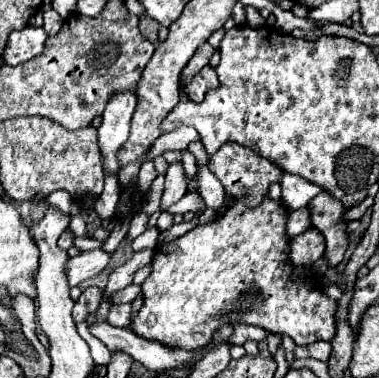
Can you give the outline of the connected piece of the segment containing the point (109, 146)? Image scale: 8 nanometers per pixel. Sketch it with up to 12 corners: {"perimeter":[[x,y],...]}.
{"perimeter":[[117,91],[103,111],[99,147],[105,169],[117,173],[117,149],[129,137],[137,105],[133,91]]}

